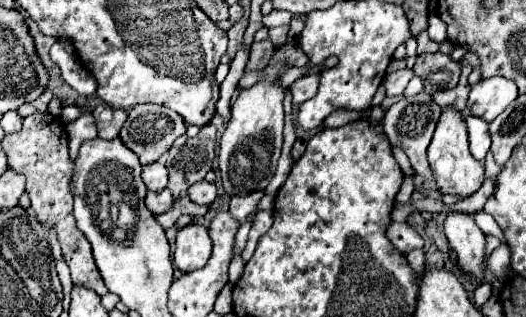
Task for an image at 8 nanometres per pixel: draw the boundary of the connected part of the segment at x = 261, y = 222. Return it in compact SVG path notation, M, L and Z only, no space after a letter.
M257 211L257 217L253 221L253 227L251 227L251 233L249 233L249 239L247 239L247 245L245 245L243 253L241 253L243 261L249 261L251 259L253 251L257 247L259 237L263 233L267 233L271 229L271 225L273 225L273 213L271 211Z

